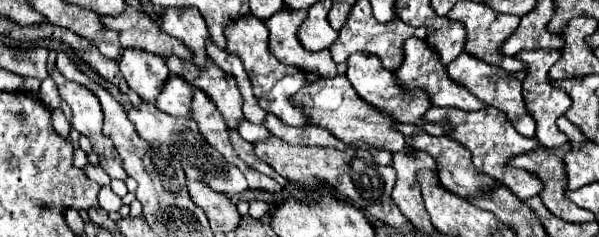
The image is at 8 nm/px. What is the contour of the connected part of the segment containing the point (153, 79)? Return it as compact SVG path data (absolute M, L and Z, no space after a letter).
M126 48L118 64L128 86L146 102L154 102L154 98L158 98L160 88L164 88L164 82L170 76L164 58L142 50Z

